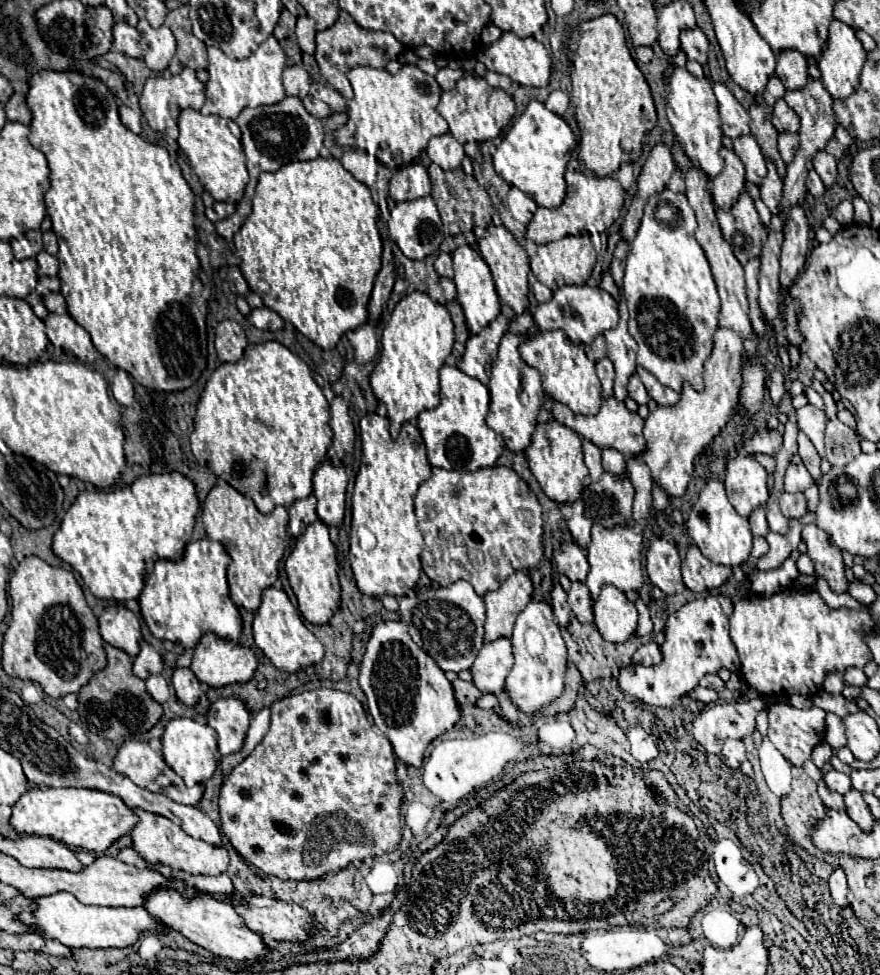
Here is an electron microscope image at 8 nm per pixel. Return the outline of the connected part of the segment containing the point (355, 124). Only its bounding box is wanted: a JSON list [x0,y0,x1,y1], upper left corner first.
[333,64,449,168]

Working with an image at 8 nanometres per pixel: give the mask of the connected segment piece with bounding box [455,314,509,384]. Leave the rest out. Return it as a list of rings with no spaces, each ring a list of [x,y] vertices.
[[[499,314],[481,334],[471,336],[467,340],[465,354],[461,360],[455,362],[455,366],[463,370],[467,376],[473,376],[483,384],[487,384],[491,374],[491,364],[497,358],[499,340],[507,330],[509,330],[509,318],[505,314]]]

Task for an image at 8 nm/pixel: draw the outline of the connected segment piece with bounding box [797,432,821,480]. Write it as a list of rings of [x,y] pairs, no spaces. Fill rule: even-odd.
[[[799,432],[799,436],[797,436],[797,444],[799,444],[799,456],[801,456],[803,464],[807,466],[809,474],[811,474],[815,480],[819,480],[819,476],[821,476],[821,468],[819,468],[821,458],[819,458],[815,446],[811,444],[811,440],[809,440],[803,432]]]

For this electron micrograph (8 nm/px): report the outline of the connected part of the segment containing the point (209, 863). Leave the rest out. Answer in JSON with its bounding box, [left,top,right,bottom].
[133,810,229,874]

